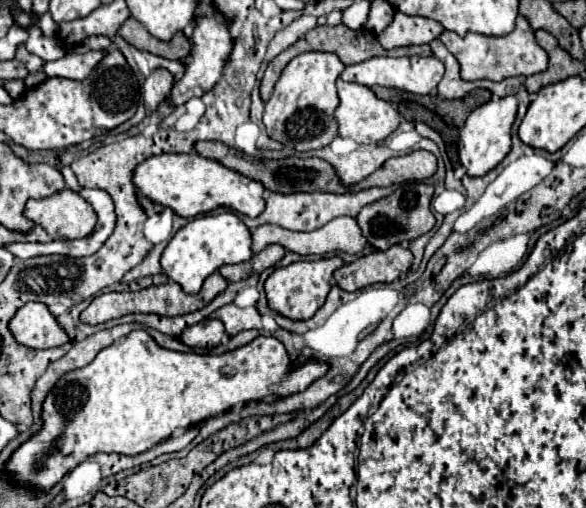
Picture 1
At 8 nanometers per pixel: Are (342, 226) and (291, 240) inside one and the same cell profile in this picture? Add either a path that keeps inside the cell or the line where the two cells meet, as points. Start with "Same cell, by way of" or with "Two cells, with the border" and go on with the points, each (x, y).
Same cell, by way of (316, 240)

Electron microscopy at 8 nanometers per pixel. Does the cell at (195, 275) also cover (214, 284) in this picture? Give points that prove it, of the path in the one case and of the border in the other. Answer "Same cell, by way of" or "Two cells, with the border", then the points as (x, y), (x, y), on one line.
Two cells, with the border (168, 280), (179, 283), (185, 293), (194, 295), (201, 290), (205, 279), (209, 275), (218, 272)

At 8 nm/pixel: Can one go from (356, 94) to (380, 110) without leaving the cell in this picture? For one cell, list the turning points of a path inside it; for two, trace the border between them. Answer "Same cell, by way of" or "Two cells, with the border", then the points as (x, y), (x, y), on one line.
Same cell, by way of (368, 103)

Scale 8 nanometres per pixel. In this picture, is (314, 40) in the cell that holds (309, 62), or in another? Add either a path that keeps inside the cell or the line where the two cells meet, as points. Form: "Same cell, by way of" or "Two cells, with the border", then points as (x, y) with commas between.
Two cells, with the border (269, 99), (283, 69), (289, 64), (291, 59), (294, 59), (301, 53), (309, 51), (334, 53), (346, 66)

